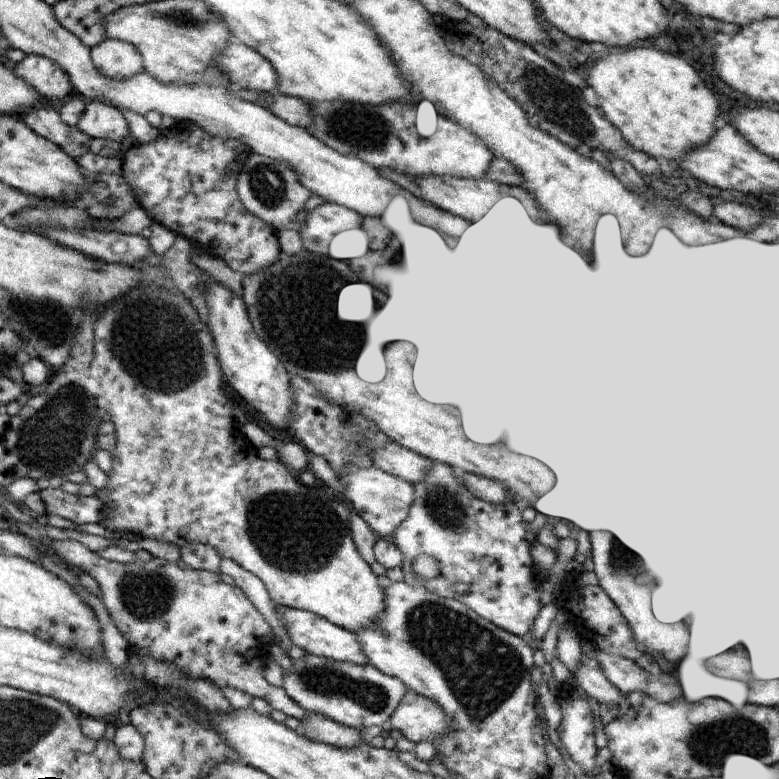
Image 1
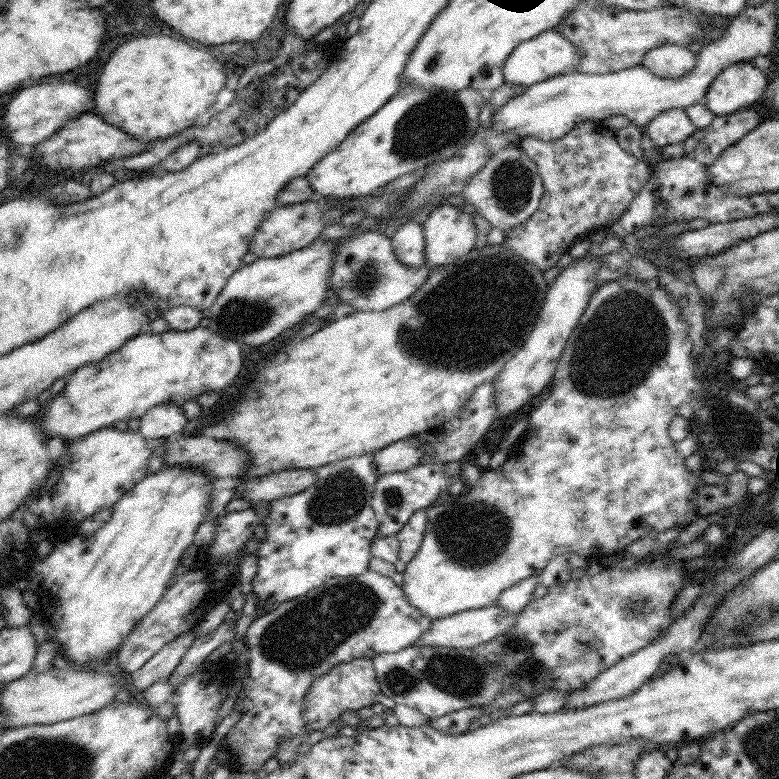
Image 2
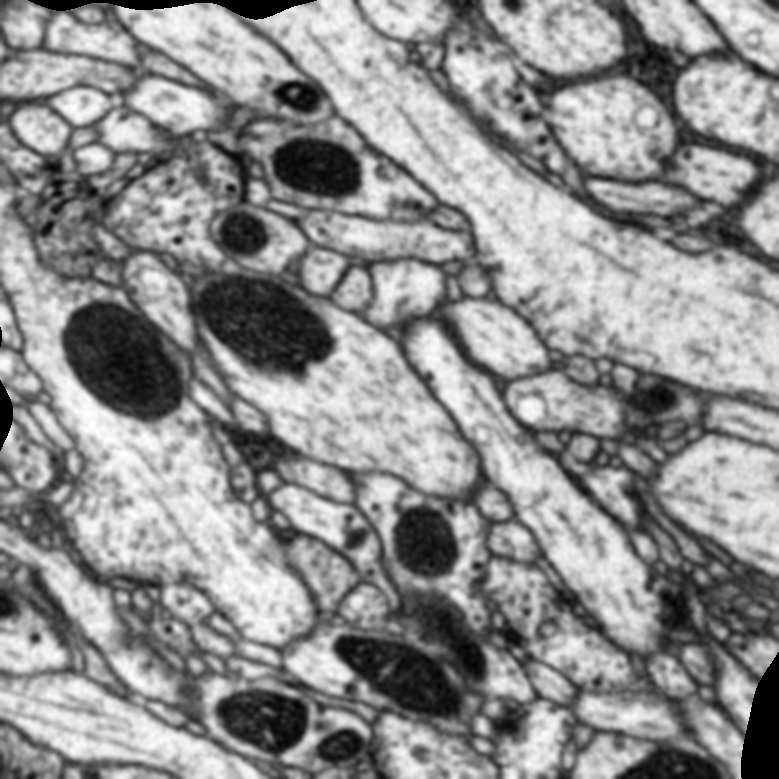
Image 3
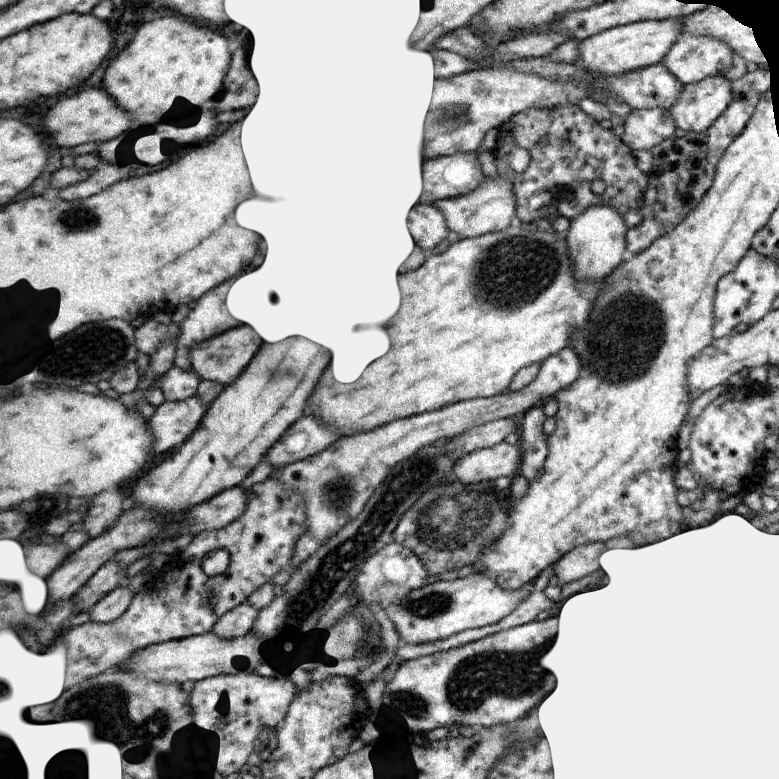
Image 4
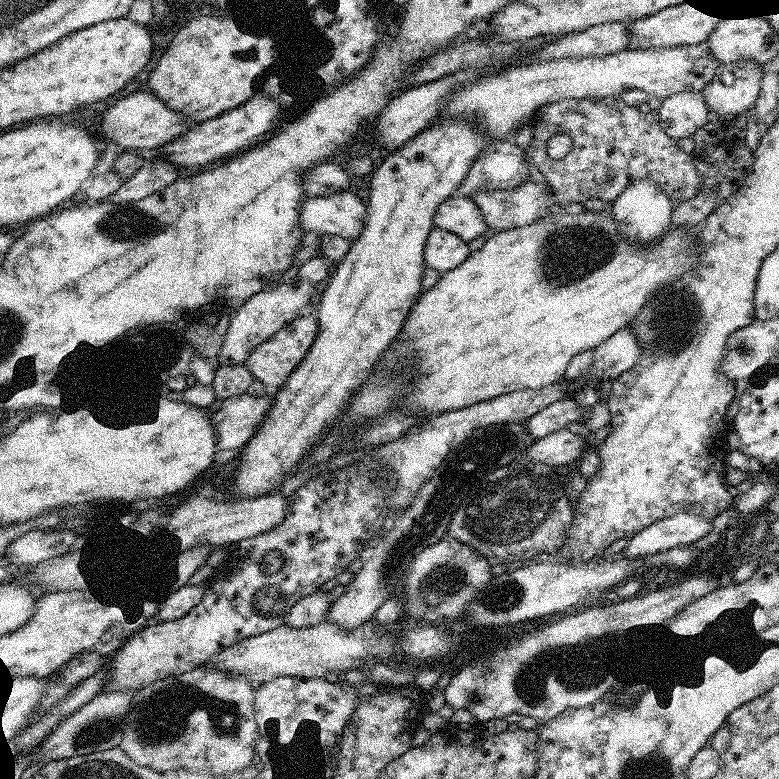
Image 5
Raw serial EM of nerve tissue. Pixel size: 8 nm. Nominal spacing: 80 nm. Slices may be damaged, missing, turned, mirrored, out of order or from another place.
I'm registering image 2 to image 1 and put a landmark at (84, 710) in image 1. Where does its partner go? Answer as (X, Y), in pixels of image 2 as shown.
(702, 733)

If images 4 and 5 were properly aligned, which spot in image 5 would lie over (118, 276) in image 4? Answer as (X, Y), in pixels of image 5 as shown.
(162, 281)

